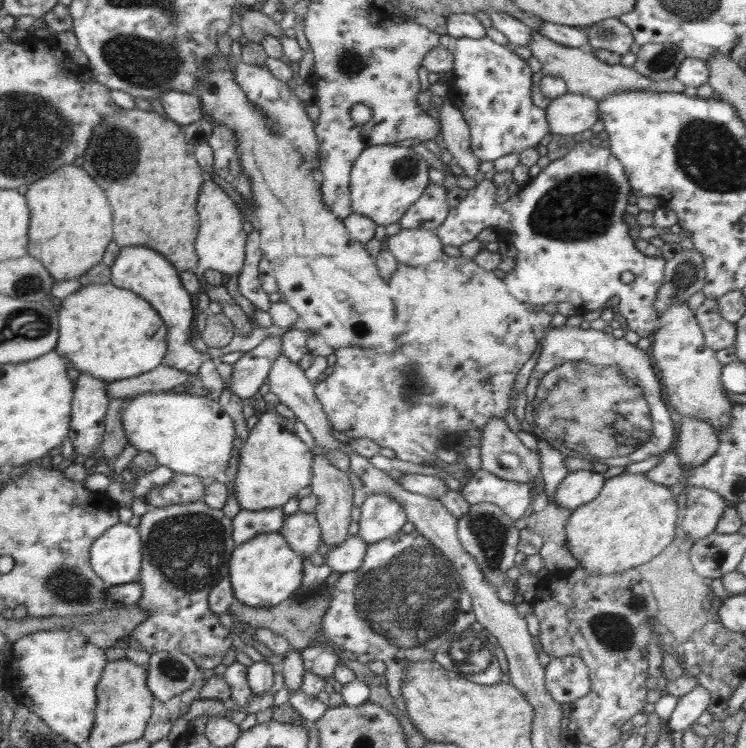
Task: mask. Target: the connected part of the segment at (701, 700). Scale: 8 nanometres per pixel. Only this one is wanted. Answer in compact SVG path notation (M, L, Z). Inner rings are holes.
M696 685L688 694L679 697L674 714L670 716L667 725L673 732L686 730L706 712L706 707L710 704L710 693L700 685Z

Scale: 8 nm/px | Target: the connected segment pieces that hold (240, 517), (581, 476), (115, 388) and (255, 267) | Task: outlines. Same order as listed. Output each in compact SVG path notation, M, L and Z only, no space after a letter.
M282 508L260 511L240 510L232 518L232 538L239 545L260 533L279 532L284 521Z
M588 470L571 472L556 487L556 505L564 510L576 508L594 501L600 494L606 479L604 474Z
M160 365L150 372L117 381L109 381L105 388L108 398L135 397L149 392L170 391L174 386L188 384L198 379L198 372L190 374L177 368Z
M253 230L247 236L245 246L246 262L238 274L237 284L242 296L248 298L258 310L268 312L271 302L259 281L259 262L262 257L263 254L259 247L259 232Z

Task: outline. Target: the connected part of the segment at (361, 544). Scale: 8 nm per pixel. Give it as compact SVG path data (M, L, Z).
M348 535L340 546L330 546L324 555L325 563L332 572L350 573L360 567L366 554L367 544L356 535Z

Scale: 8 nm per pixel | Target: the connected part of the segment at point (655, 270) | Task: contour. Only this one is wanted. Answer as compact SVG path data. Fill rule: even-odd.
M582 139L571 146L566 156L550 161L537 176L520 188L517 195L509 197L505 202L494 201L497 188L493 180L482 178L476 187L467 190L466 198L453 207L444 222L434 230L443 246L450 244L460 248L475 240L482 229L489 226L496 229L502 227L502 230L506 230L509 242L518 251L514 269L506 273L503 279L508 292L516 300L534 306L548 302L570 302L579 314L605 310L608 315L626 318L629 329L642 338L655 332L659 327L659 315L653 304L657 290L662 286L663 270L668 260L663 256L646 256L637 249L630 237L624 213L632 190L622 163L609 148L592 146L589 141ZM623 272L634 274L630 284L624 284L620 279Z

